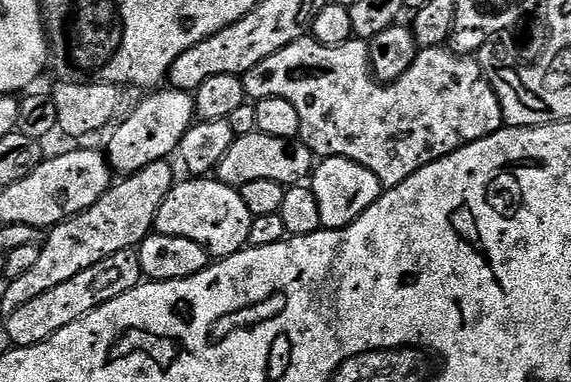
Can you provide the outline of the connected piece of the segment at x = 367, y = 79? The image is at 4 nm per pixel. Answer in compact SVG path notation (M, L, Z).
M304 38L285 46L277 54L265 58L241 79L247 100L258 102L265 98L285 98L297 106L301 118L298 139L316 157L349 158L377 174L384 189L396 188L417 170L453 154L466 144L492 136L504 127L503 111L497 94L491 88L484 69L475 60L454 56L446 47L425 48L414 66L390 86L378 84L371 77L371 60L367 57L368 41L353 38L341 46L325 46L313 38Z

